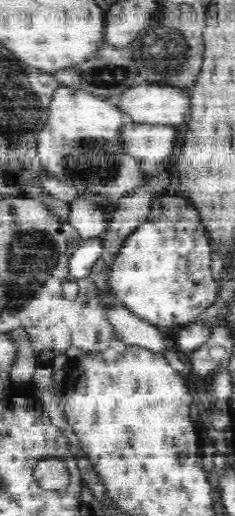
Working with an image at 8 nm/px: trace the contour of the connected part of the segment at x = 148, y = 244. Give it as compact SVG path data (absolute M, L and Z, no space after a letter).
M158 197L143 225L133 233L115 259L108 283L119 299L139 317L164 328L188 325L217 297L211 275L211 247L199 225L195 207L181 197Z

